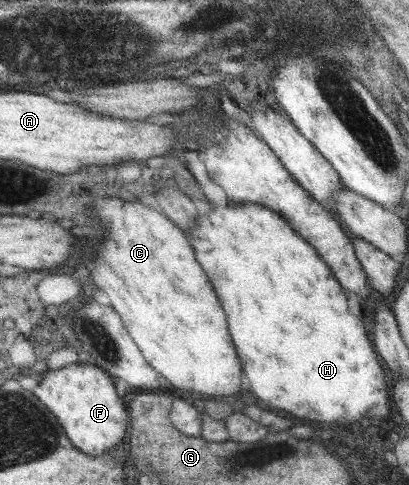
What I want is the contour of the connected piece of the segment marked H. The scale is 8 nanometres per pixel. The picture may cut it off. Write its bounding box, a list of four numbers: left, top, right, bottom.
[188,202,392,423]

